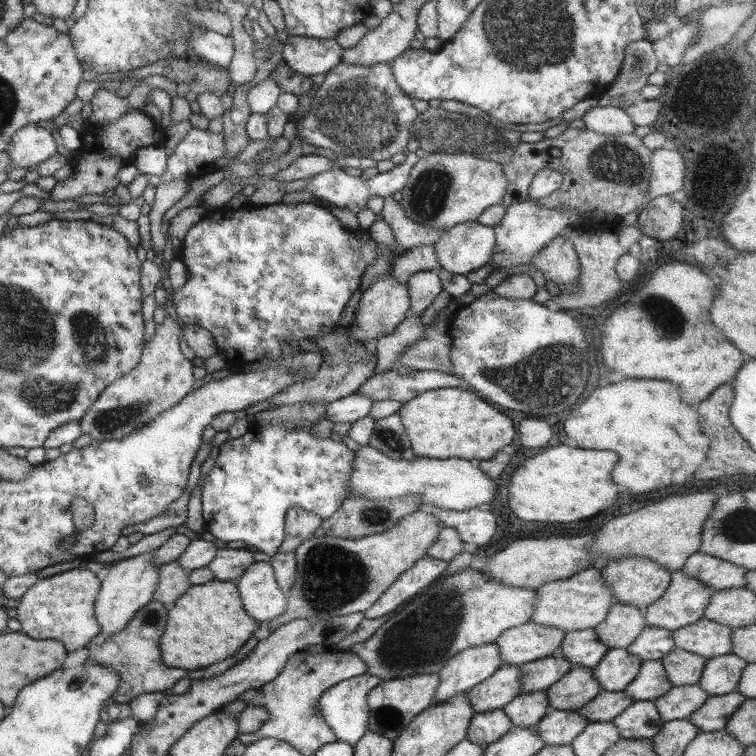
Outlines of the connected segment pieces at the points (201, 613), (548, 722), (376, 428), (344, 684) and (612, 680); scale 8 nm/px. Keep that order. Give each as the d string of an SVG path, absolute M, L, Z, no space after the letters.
M213 579L187 587L175 600L175 606L167 612L165 632L159 640L163 664L192 671L233 656L233 652L258 628L258 623L243 612L239 600L237 586L229 581Z
M554 709L543 715L536 727L544 745L570 745L587 723L576 711Z
M397 413L373 423L373 430L366 445L393 460L411 460L416 457Z
M365 672L359 676L353 676L353 678L347 678L347 680L333 684L331 688L327 688L319 696L317 709L319 709L319 714L329 725L331 731L335 733L335 740L345 741L345 743L353 746L365 734L367 716L369 716L366 696L369 690L375 688L375 685L379 684L380 681L379 677L371 676Z
M611 647L591 671L600 690L619 692L625 690L629 681L639 672L640 661L639 657L624 648Z

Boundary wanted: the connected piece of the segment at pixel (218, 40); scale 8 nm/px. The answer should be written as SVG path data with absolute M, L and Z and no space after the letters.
M193 27L191 37L187 39L187 49L190 58L228 68L235 48L230 36L215 31L200 32L197 27Z

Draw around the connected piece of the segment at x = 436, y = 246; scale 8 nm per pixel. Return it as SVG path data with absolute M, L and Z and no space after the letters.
M476 221L462 222L446 229L432 244L440 269L457 275L466 275L488 264L493 245L493 227Z

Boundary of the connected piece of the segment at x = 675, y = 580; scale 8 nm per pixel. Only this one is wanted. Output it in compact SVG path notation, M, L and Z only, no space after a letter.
M683 571L670 573L670 580L665 592L643 609L647 627L663 628L669 632L678 630L696 620L703 618L704 608L709 604L709 598L715 590L703 585L701 581L688 577Z

